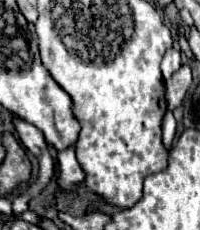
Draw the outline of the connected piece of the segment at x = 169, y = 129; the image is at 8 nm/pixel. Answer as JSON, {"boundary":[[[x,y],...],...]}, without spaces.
{"boundary":[[[167,110],[165,112],[165,120],[163,120],[163,146],[167,150],[171,150],[173,138],[175,138],[175,118],[173,118],[171,110]]]}

